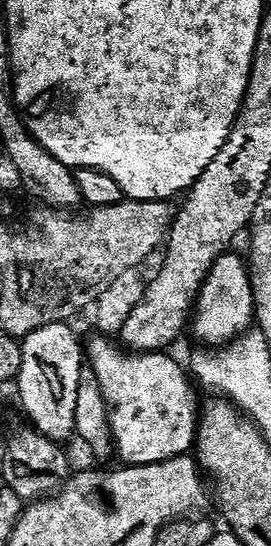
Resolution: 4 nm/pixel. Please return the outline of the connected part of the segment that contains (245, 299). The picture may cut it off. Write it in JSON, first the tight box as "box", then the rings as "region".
{"box":[193,253,255,347],"region":[[[226,253],[214,262],[199,290],[193,313],[193,329],[207,347],[224,347],[245,335],[254,324],[255,298],[253,297],[250,270],[246,262],[232,253]]]}

